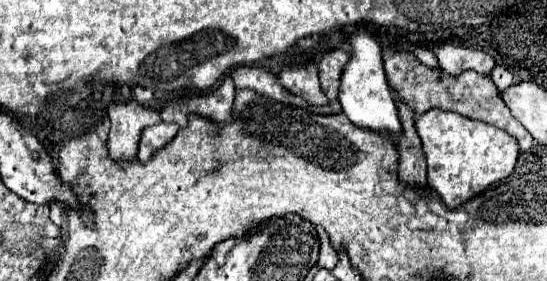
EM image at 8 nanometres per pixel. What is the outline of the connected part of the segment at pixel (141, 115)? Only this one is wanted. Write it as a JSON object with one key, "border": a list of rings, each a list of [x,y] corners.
{"border":[[[136,100],[108,106],[108,118],[112,122],[108,136],[108,156],[114,162],[134,162],[138,156],[142,130],[162,120],[158,112],[142,108]]]}

